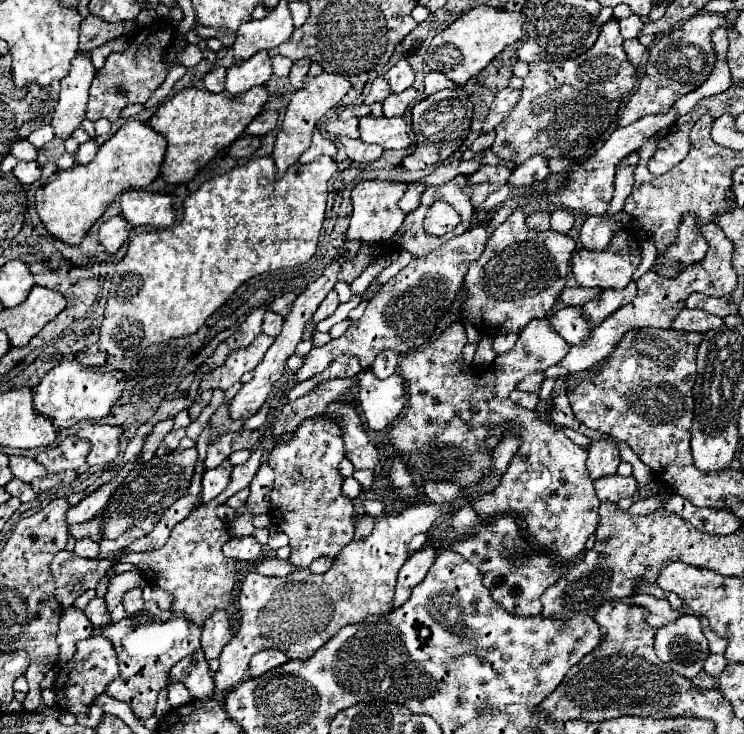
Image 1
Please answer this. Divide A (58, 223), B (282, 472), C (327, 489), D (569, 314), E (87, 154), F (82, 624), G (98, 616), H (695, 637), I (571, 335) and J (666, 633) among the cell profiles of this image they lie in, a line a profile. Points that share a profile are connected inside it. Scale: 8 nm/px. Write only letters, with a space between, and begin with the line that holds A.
A
B C
D I
E
F
G
H J

